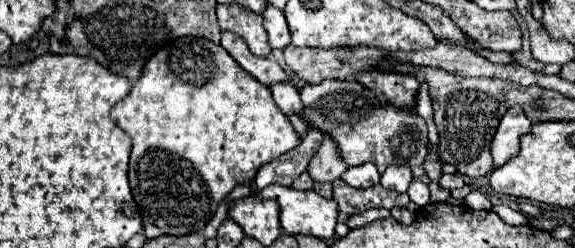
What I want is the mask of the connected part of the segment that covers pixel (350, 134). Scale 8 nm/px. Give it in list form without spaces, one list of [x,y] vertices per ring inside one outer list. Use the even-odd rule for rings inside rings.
[[[324,79],[318,85],[304,85],[300,89],[300,97],[304,103],[300,117],[308,125],[320,129],[322,133],[328,133],[334,139],[340,157],[346,161],[348,167],[372,161],[376,163],[378,171],[384,173],[384,169],[390,165],[420,167],[428,157],[428,129],[424,119],[416,113],[416,107],[398,109],[394,105],[380,103],[370,89],[354,79]],[[394,135],[400,137],[400,147],[396,149],[396,155],[390,147],[390,139]]]

